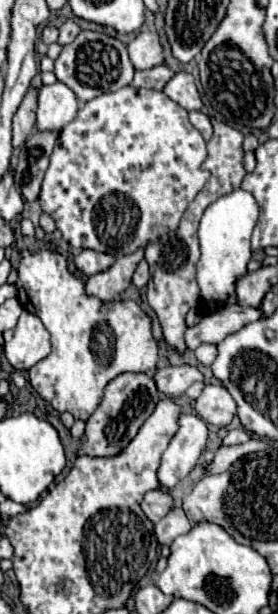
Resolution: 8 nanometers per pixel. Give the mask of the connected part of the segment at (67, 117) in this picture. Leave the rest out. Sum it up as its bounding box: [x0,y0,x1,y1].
[37,82,77,130]

